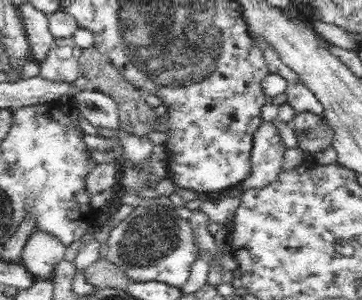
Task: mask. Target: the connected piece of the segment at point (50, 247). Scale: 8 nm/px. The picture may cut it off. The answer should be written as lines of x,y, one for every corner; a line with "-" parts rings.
36,230
26,240
21,263
34,278
51,279
55,266
64,260
66,248
57,236

